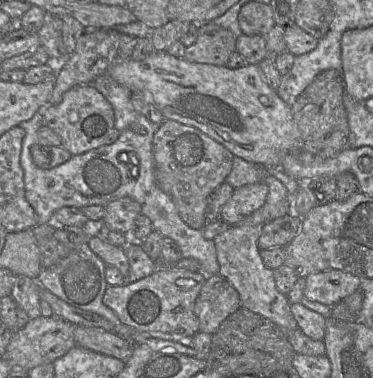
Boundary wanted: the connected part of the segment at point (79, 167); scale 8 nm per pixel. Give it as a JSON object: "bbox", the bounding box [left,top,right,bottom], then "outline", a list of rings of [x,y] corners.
{"bbox":[19,73,220,279],"outline":[[[106,73],[98,76],[92,85],[109,101],[114,110],[114,128],[120,132],[114,143],[72,156],[57,167],[41,169],[32,160],[31,147],[37,143],[37,132],[43,125],[42,111],[36,112],[30,120],[19,124],[25,131],[20,156],[24,172],[25,197],[35,211],[38,225],[51,224],[55,212],[62,207],[79,209],[92,205],[106,207],[112,201],[130,197],[141,205],[141,213],[151,220],[153,230],[158,231],[162,237],[175,241],[183,258],[193,258],[199,262],[198,272],[203,273],[206,279],[220,274],[214,241],[205,238],[200,229],[188,226],[181,219],[170,196],[157,184],[152,148],[153,136],[159,125],[137,112],[131,102],[132,92]]]}

